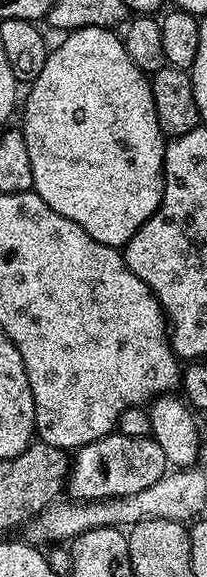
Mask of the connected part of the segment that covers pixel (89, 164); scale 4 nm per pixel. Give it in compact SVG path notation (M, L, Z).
M86 27L68 31L60 38L63 40L56 47L54 44L48 50L47 60L41 73L37 73L37 77L29 85L28 91L31 92L27 95L27 104L24 107L22 104L23 124L21 124L21 130L25 137L25 145L29 148L29 162L33 168L33 190L41 197L41 201L45 201L45 205L49 205L49 209L61 213L61 217L69 217L69 221L81 225L81 229L85 229L85 233L89 233L89 237L101 241L101 245L123 249L133 237L133 233L137 233L137 229L141 229L141 225L145 225L145 221L149 221L149 217L153 217L153 213L159 207L163 196L165 136L157 121L157 109L153 105L150 78L141 69L137 69L137 65L133 65L129 53L125 53L122 38L115 34L114 30L106 27Z

